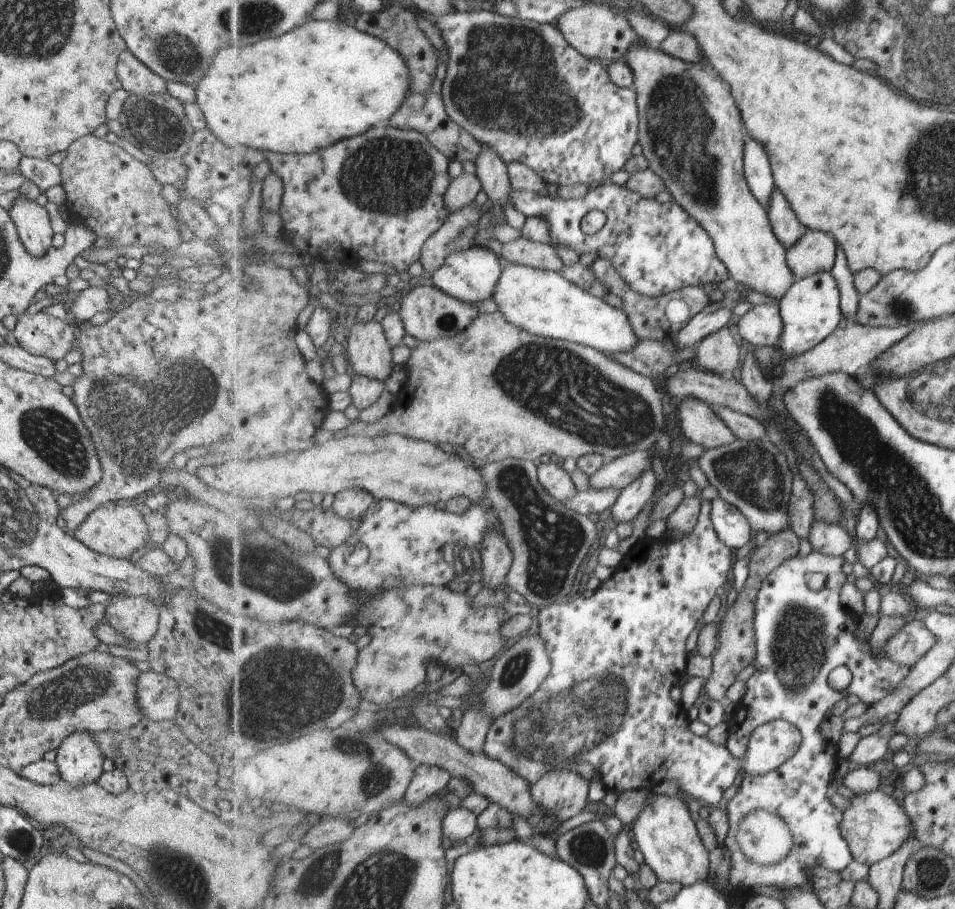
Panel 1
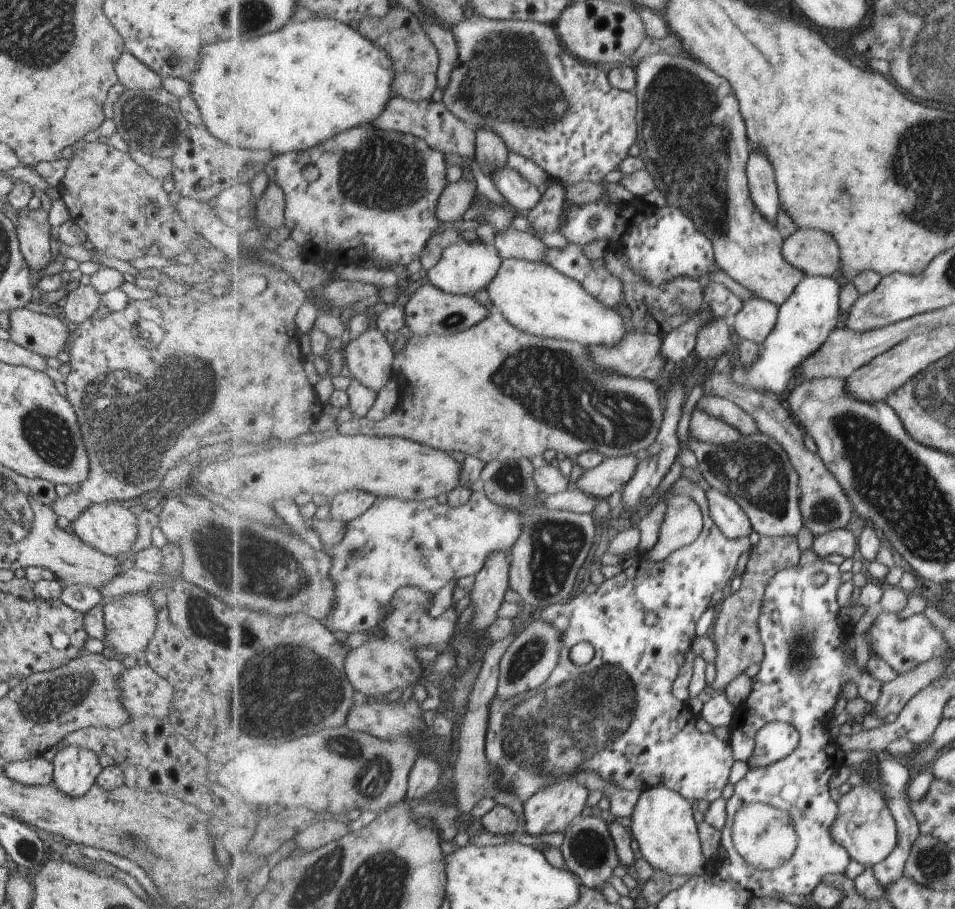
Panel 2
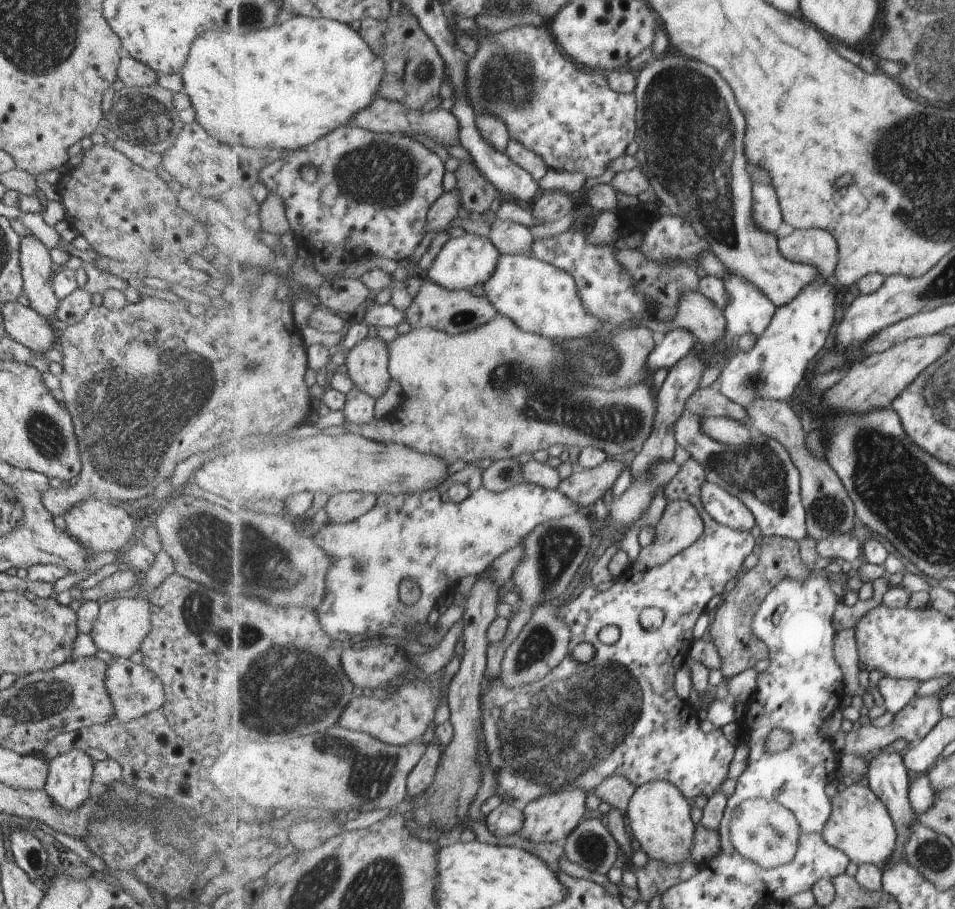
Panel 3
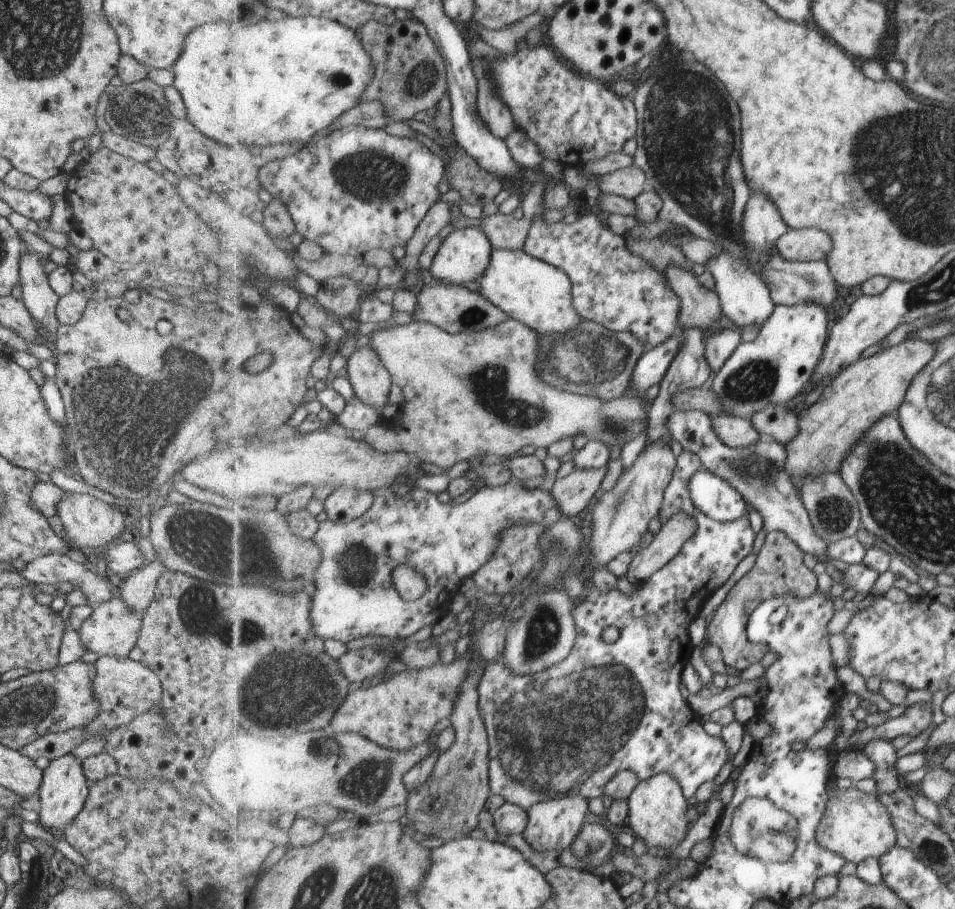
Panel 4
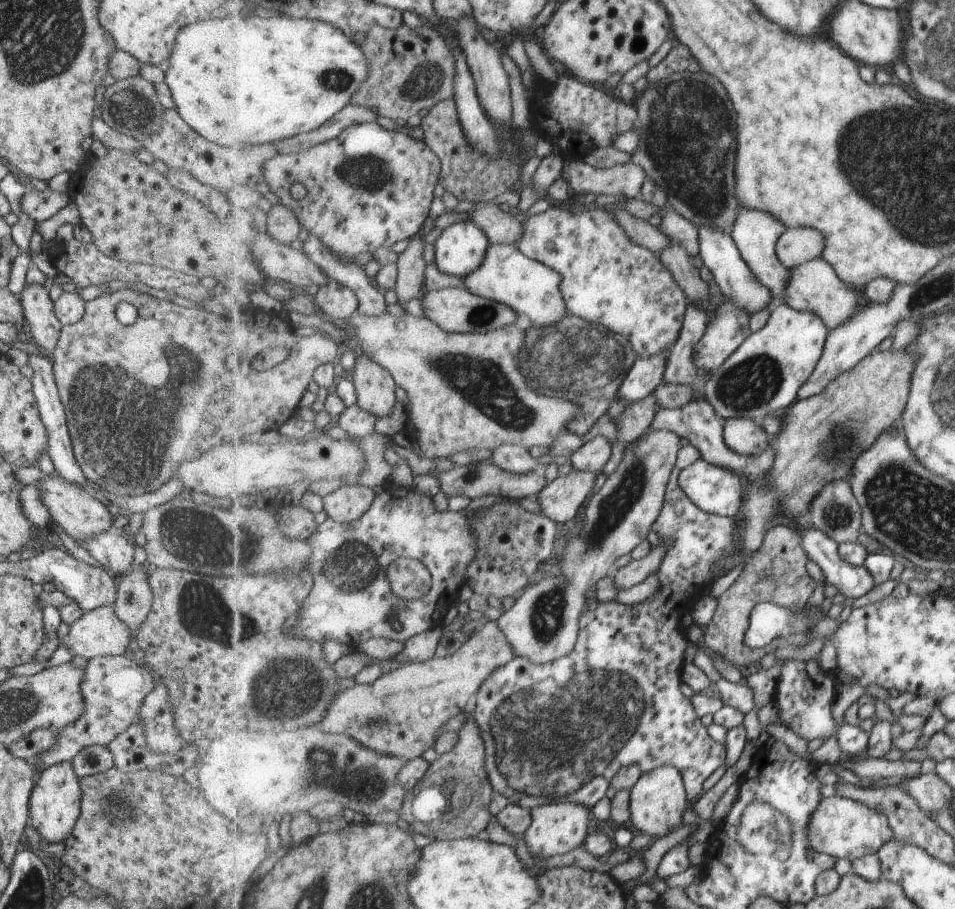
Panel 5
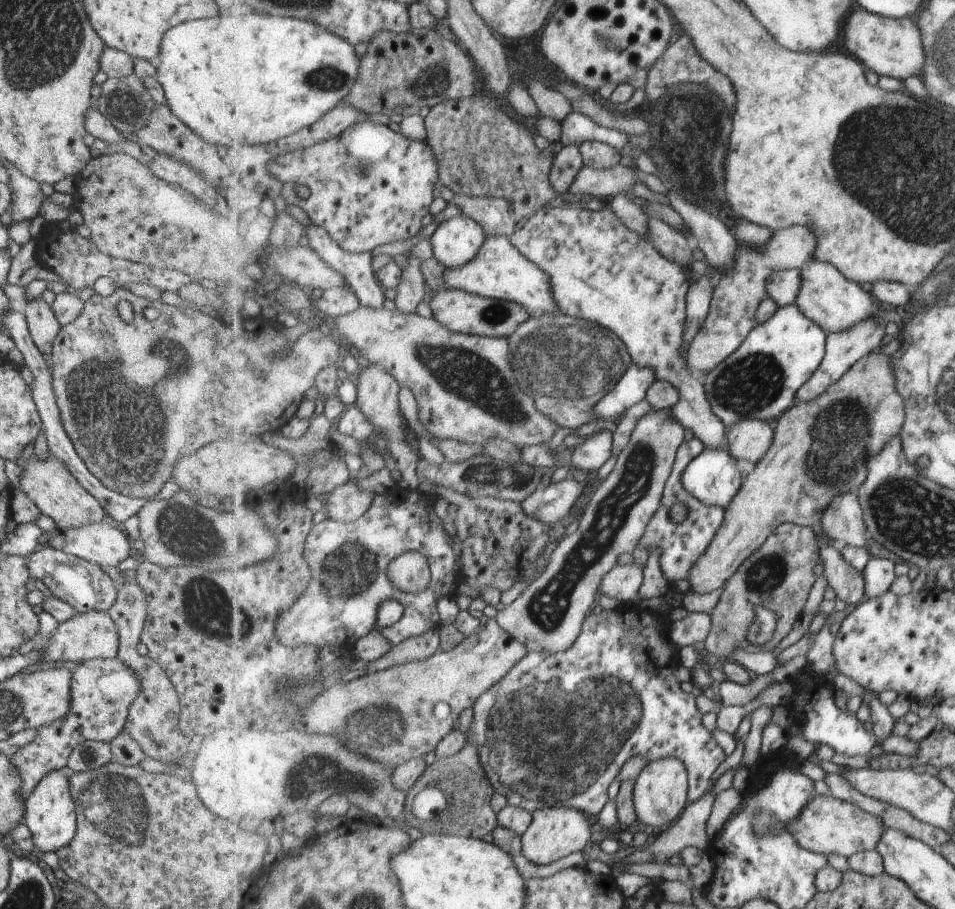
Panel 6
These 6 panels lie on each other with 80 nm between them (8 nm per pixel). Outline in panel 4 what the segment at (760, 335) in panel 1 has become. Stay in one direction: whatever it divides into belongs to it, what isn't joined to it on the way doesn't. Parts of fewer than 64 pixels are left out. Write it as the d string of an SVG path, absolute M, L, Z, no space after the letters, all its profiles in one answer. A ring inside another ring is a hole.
M723 250L719 255L710 260L705 268L712 273L715 280L715 291L719 295L722 311L728 320L739 329L751 325L765 324L774 313L776 304L771 296L768 284L762 279L762 276L751 268L751 264L743 259L737 259L728 255Z

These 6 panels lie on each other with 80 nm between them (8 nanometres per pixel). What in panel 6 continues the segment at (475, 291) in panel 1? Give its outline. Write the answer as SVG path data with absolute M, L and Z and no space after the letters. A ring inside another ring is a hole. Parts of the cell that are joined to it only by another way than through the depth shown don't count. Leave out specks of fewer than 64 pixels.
M464 213L442 222L432 237L434 258L446 268L466 266L482 250L486 232Z

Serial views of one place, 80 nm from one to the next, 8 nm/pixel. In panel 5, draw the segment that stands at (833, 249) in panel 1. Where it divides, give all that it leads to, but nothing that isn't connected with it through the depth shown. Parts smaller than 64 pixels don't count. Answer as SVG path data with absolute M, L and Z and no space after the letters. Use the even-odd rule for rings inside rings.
M816 228L787 229L776 244L780 261L790 270L819 258L826 249L826 236Z

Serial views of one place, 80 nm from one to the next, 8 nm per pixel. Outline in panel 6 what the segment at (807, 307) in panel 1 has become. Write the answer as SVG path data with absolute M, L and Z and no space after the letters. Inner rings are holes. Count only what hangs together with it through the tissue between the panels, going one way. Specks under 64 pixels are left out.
M795 304L780 307L773 318L755 326L741 348L706 375L706 394L709 396L711 408L725 424L726 432L728 433L733 426L747 418L775 423L779 414L790 410L798 397L797 390L802 389L814 377L819 366L822 366L826 358L827 338L826 331L809 316L803 315Z

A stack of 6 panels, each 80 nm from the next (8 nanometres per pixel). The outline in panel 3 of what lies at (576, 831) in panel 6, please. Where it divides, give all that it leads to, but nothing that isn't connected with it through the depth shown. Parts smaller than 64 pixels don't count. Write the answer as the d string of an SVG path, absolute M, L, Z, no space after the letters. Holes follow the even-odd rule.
M563 787L563 790L543 795L523 807L525 826L521 834L531 842L556 842L564 844L566 838L583 821L585 810L588 808L588 794L583 787Z

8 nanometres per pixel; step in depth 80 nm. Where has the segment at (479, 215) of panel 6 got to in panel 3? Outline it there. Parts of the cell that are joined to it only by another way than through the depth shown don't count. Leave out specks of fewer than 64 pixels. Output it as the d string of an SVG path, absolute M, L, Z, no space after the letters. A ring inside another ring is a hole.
M494 220L489 237L501 255L533 255L536 240L525 225Z

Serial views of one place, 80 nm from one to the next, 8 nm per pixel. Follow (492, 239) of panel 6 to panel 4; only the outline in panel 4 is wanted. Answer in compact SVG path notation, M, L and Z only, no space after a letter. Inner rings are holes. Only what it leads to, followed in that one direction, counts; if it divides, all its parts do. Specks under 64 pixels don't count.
M494 249L487 272L479 280L479 291L511 319L543 334L565 334L582 323L574 307L572 280L562 268L534 257L526 250Z

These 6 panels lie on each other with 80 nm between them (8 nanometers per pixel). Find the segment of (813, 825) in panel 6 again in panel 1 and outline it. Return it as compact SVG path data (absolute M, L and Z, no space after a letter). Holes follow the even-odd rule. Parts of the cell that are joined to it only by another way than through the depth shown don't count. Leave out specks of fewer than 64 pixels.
M882 791L852 797L852 805L844 812L842 833L850 844L854 860L871 866L895 854L912 834L913 822L895 798Z

